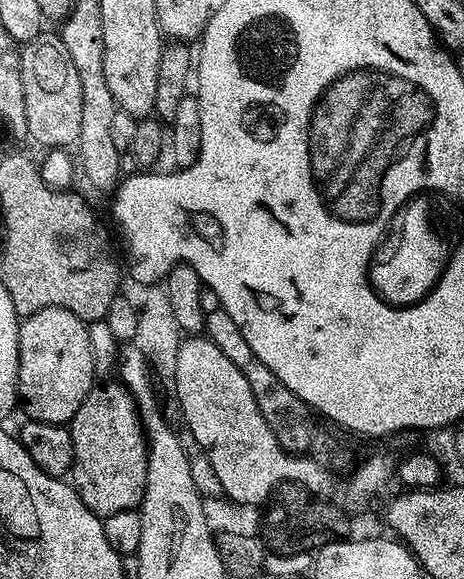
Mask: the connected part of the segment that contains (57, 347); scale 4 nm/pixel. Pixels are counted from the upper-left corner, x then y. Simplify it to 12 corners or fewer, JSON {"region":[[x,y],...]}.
{"region":[[51,307],[18,337],[29,420],[71,424],[92,392],[89,324]]}

